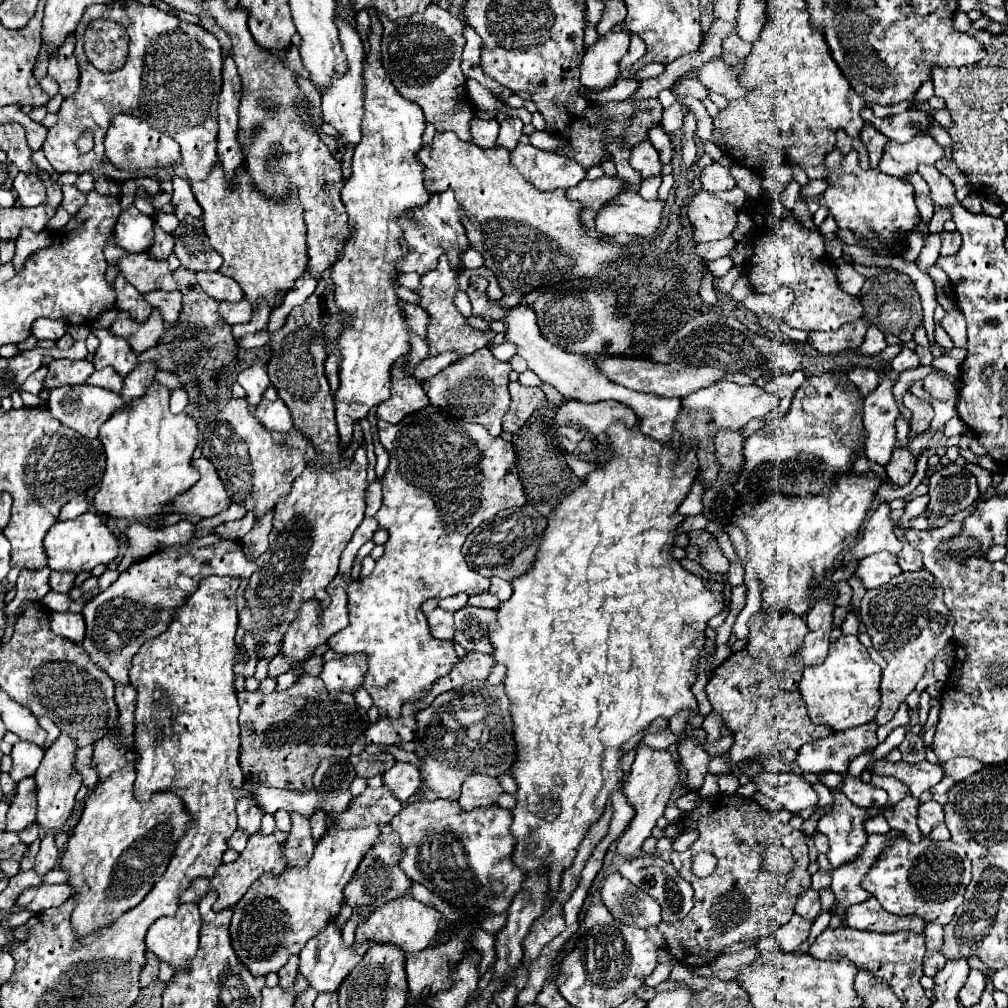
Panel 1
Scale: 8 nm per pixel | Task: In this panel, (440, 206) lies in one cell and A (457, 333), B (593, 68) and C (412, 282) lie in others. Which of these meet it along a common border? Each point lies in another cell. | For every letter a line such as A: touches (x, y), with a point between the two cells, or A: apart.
A: touches (438, 262)
B: apart
C: touches (410, 272)

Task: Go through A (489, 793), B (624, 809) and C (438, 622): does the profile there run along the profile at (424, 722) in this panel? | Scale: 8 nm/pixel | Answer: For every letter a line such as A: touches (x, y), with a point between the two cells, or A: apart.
A: touches (472, 774)
B: touches (510, 726)
C: apart

